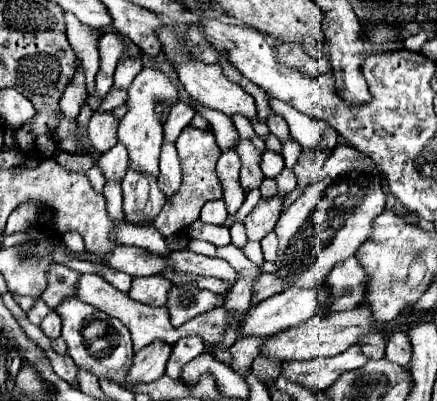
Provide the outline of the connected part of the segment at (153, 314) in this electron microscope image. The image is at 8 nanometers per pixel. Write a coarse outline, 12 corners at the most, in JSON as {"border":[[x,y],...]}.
{"border":[[82,274],[76,296],[116,316],[134,350],[154,340],[174,344],[180,328],[166,306],[152,308],[118,292],[96,274]]}

